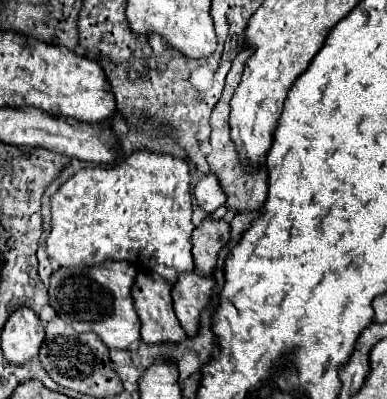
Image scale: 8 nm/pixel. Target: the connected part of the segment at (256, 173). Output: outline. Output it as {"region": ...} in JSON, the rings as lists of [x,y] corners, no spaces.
{"region":[[[244,48],[238,52],[238,56],[234,58],[232,62],[232,68],[226,76],[226,86],[224,86],[224,92],[222,92],[222,98],[218,100],[218,104],[214,106],[212,110],[212,134],[210,134],[210,146],[212,146],[212,152],[206,156],[208,158],[208,164],[210,168],[214,170],[220,186],[224,188],[224,192],[228,194],[228,210],[230,212],[256,212],[264,206],[266,202],[266,196],[268,196],[268,174],[262,166],[258,166],[258,170],[246,170],[234,150],[234,142],[230,140],[230,124],[228,124],[228,112],[230,112],[230,98],[234,94],[234,90],[238,88],[240,84],[240,76],[242,76],[242,70],[244,70],[244,62],[248,60],[248,56],[252,54],[250,48]]]}

